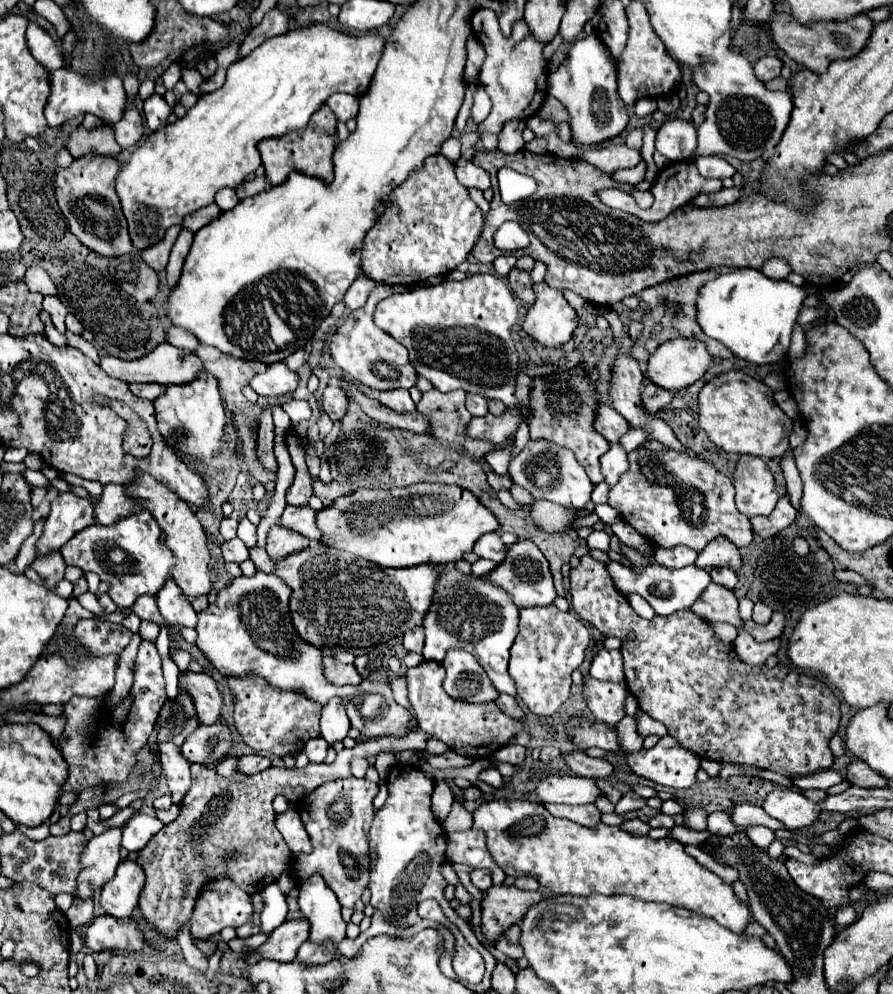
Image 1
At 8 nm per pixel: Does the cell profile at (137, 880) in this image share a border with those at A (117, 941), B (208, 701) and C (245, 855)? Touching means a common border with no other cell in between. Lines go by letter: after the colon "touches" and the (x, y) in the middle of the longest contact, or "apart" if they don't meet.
A: touches (110, 915)
B: apart
C: touches (143, 882)

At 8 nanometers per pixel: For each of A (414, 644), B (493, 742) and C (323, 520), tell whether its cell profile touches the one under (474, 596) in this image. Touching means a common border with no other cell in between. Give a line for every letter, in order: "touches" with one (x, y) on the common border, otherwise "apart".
A: touches (424, 638)
B: touches (433, 660)
C: touches (445, 563)

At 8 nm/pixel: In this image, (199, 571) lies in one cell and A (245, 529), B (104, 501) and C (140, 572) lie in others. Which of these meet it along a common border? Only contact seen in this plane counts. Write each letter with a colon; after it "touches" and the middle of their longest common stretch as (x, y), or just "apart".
A: apart
B: touches (136, 497)
C: touches (174, 557)

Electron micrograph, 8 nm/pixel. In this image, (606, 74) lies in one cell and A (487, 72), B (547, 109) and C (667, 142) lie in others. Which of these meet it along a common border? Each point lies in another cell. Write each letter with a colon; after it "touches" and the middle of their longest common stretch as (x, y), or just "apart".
A: touches (546, 83)
B: touches (561, 103)
C: apart

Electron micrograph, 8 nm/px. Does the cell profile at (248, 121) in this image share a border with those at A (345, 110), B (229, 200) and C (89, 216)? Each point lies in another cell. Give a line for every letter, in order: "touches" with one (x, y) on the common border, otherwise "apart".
A: touches (342, 92)
B: touches (220, 189)
C: touches (122, 209)

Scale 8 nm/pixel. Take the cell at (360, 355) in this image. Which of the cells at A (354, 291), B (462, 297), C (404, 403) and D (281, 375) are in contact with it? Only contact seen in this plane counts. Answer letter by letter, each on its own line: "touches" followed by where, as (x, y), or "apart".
A: touches (365, 302)
B: touches (392, 335)
C: touches (394, 389)
D: apart

